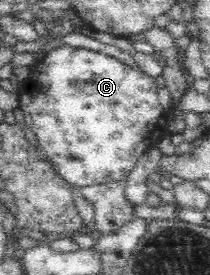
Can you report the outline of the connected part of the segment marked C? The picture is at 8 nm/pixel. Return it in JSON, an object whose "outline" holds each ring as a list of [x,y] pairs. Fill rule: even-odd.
{"outline":[[[68,44],[60,45],[60,47],[48,51],[42,59],[38,59],[38,61],[35,61],[30,66],[29,77],[30,85],[22,85],[22,89],[20,89],[18,113],[21,119],[24,120],[22,122],[32,129],[32,133],[36,137],[36,143],[38,143],[39,153],[45,161],[48,161],[53,172],[70,187],[92,187],[102,183],[126,180],[126,177],[132,173],[133,169],[137,166],[138,159],[145,154],[148,147],[158,143],[168,134],[168,113],[164,111],[164,107],[160,104],[159,88],[156,85],[155,79],[144,74],[140,68],[130,67],[130,65],[126,65],[126,63],[122,63],[122,61],[110,55],[82,47],[72,47]]]}

